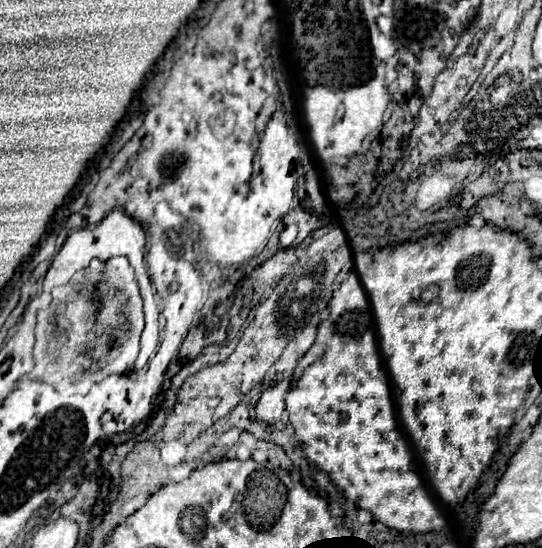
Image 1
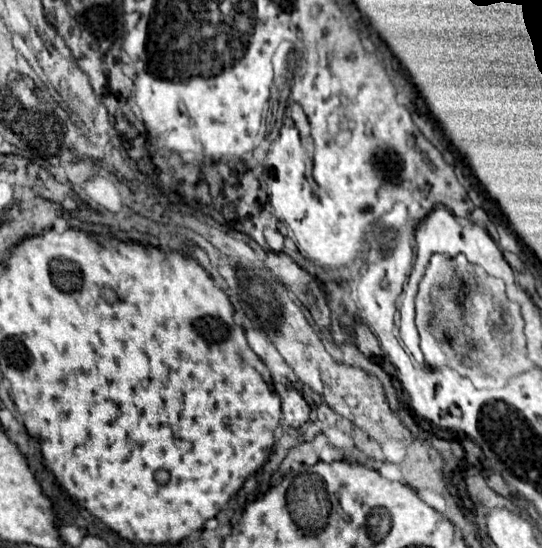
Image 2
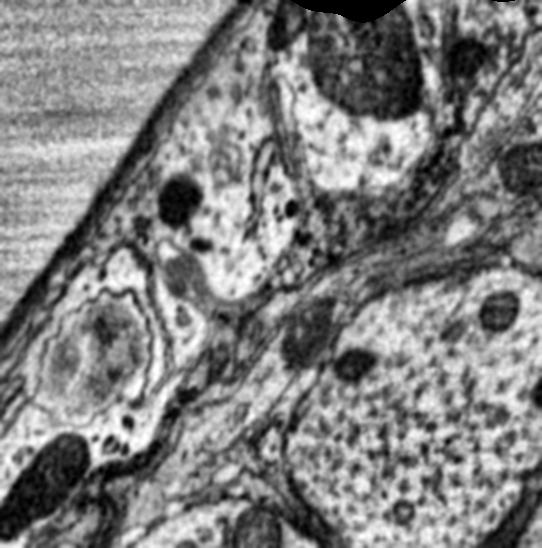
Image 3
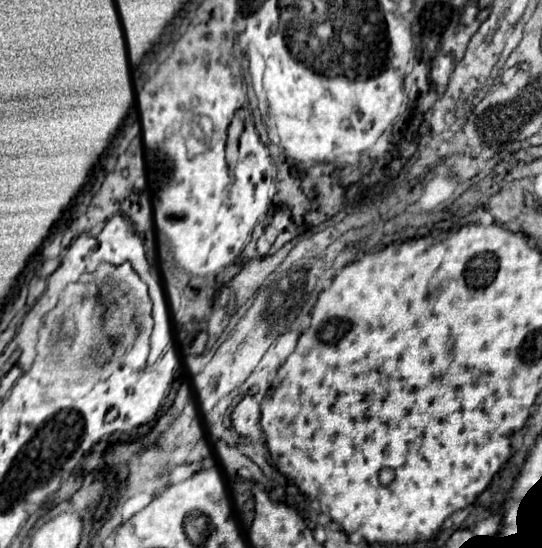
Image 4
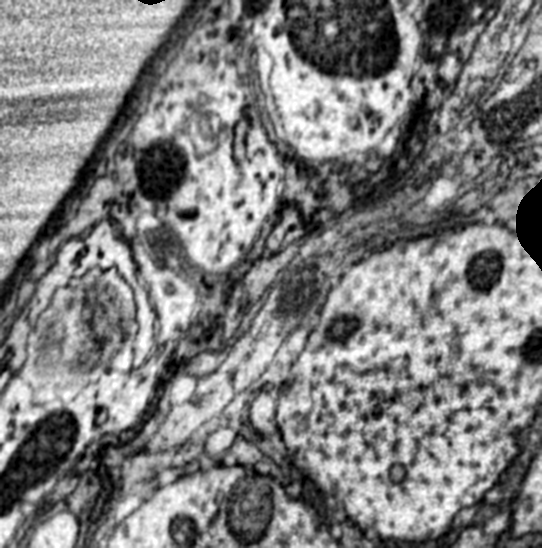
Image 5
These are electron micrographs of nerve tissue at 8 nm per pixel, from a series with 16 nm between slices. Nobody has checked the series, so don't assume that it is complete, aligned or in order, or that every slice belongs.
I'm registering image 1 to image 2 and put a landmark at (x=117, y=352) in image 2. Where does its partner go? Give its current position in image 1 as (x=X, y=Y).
(x=418, y=354)

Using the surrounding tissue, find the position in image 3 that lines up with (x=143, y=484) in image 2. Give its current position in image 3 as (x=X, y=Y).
(x=422, y=520)

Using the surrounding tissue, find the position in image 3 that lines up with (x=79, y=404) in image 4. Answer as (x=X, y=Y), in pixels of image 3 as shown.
(x=80, y=433)

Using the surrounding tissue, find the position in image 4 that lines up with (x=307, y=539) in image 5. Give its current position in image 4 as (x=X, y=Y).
(x=290, y=544)

